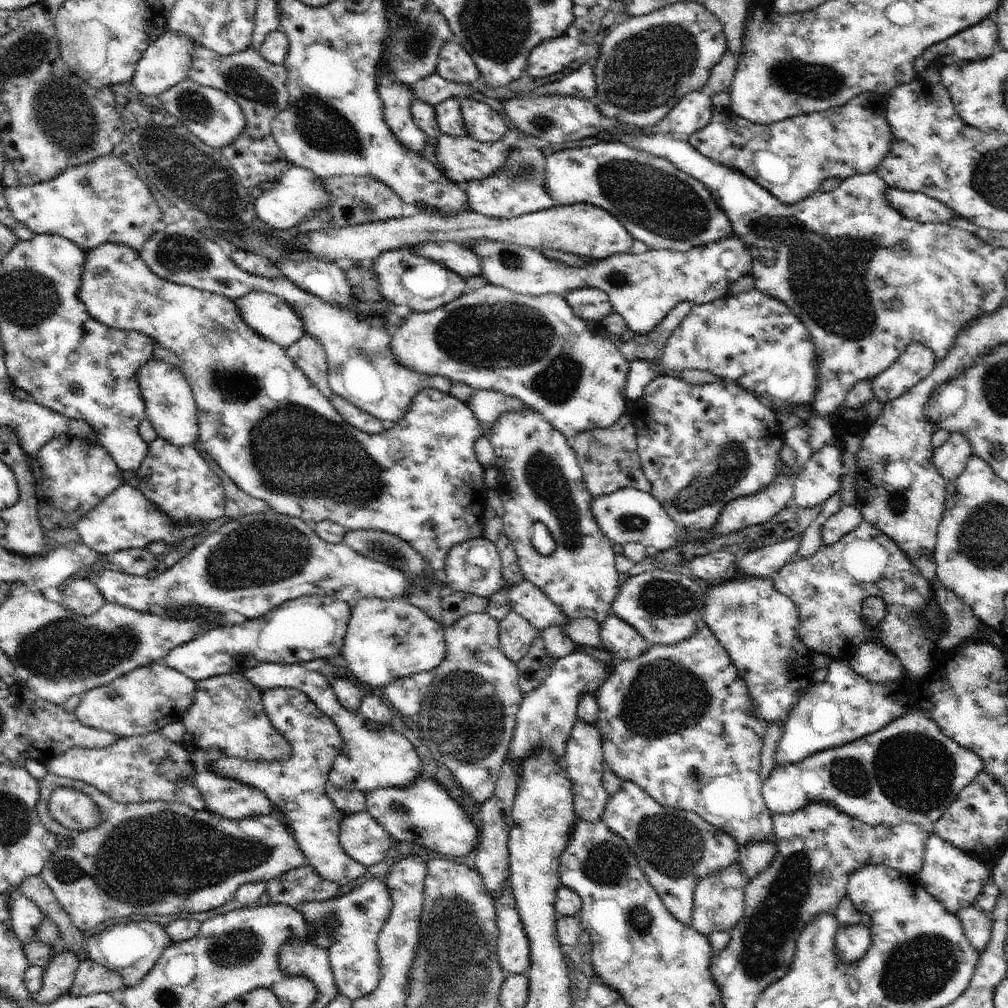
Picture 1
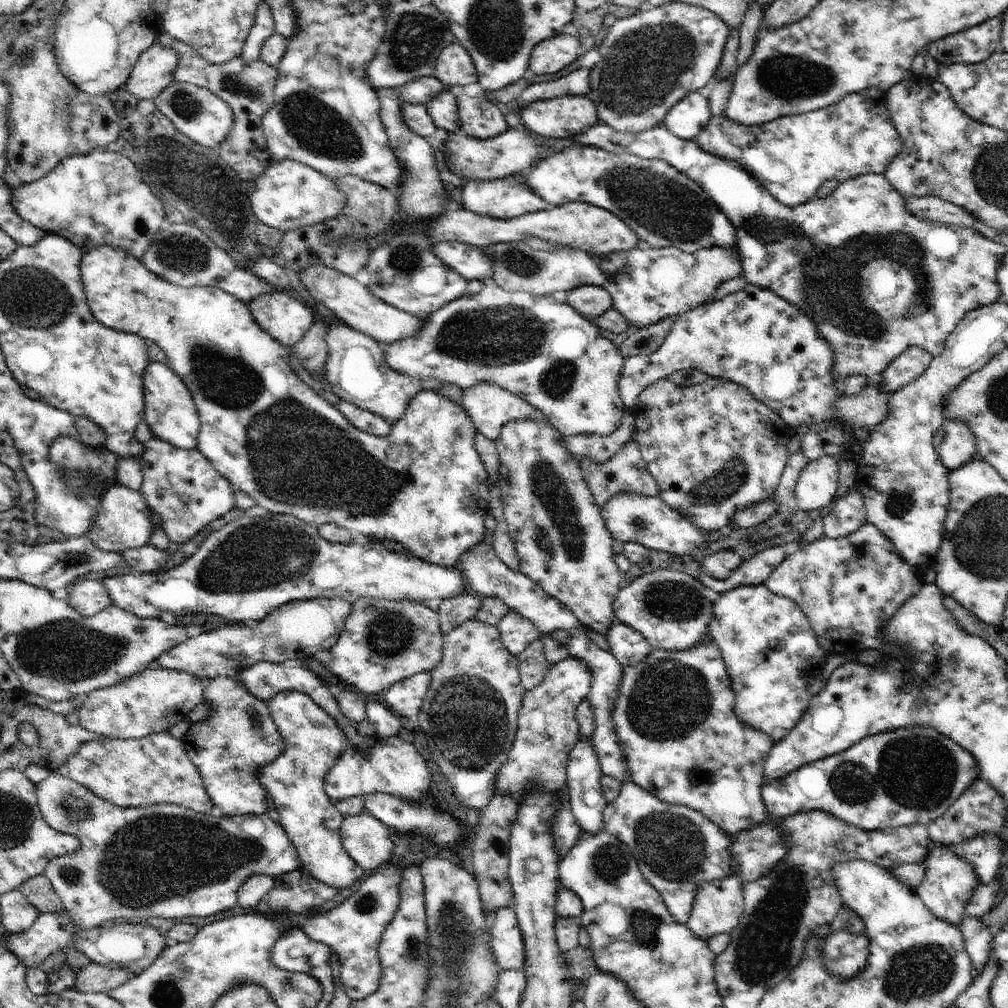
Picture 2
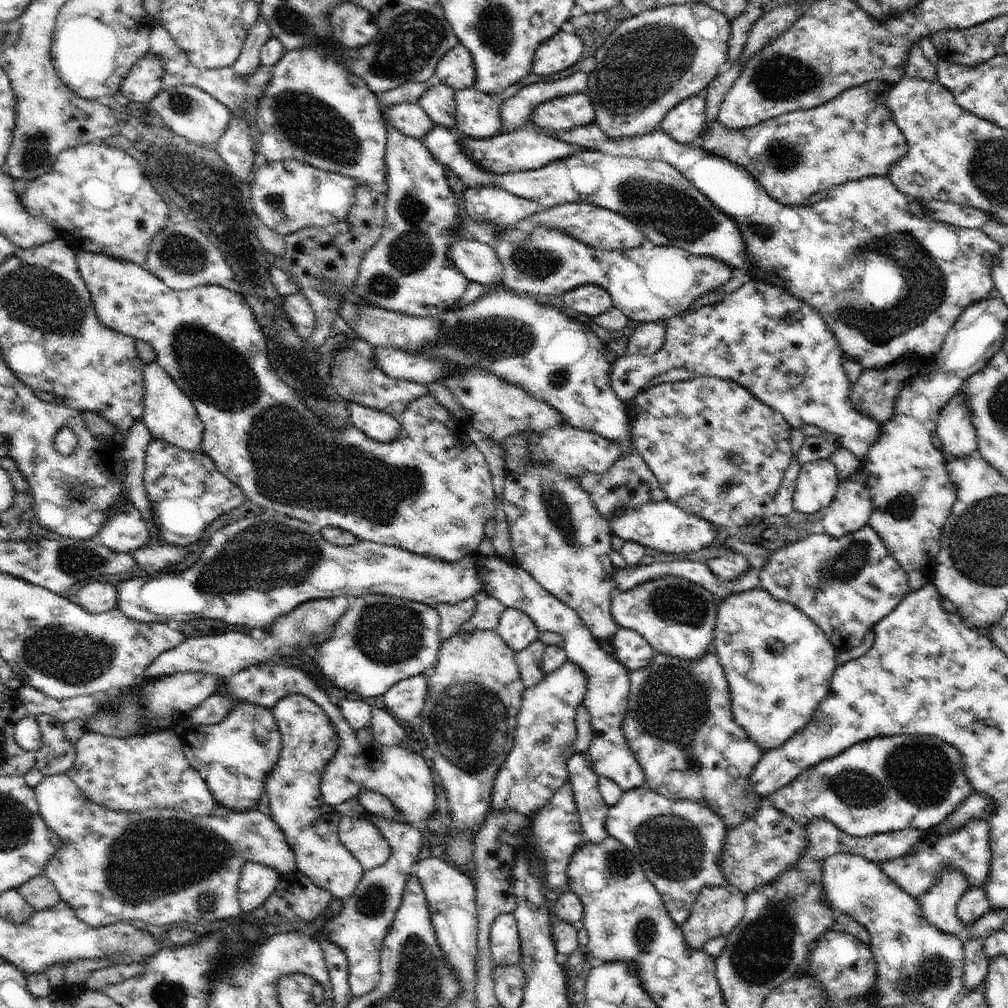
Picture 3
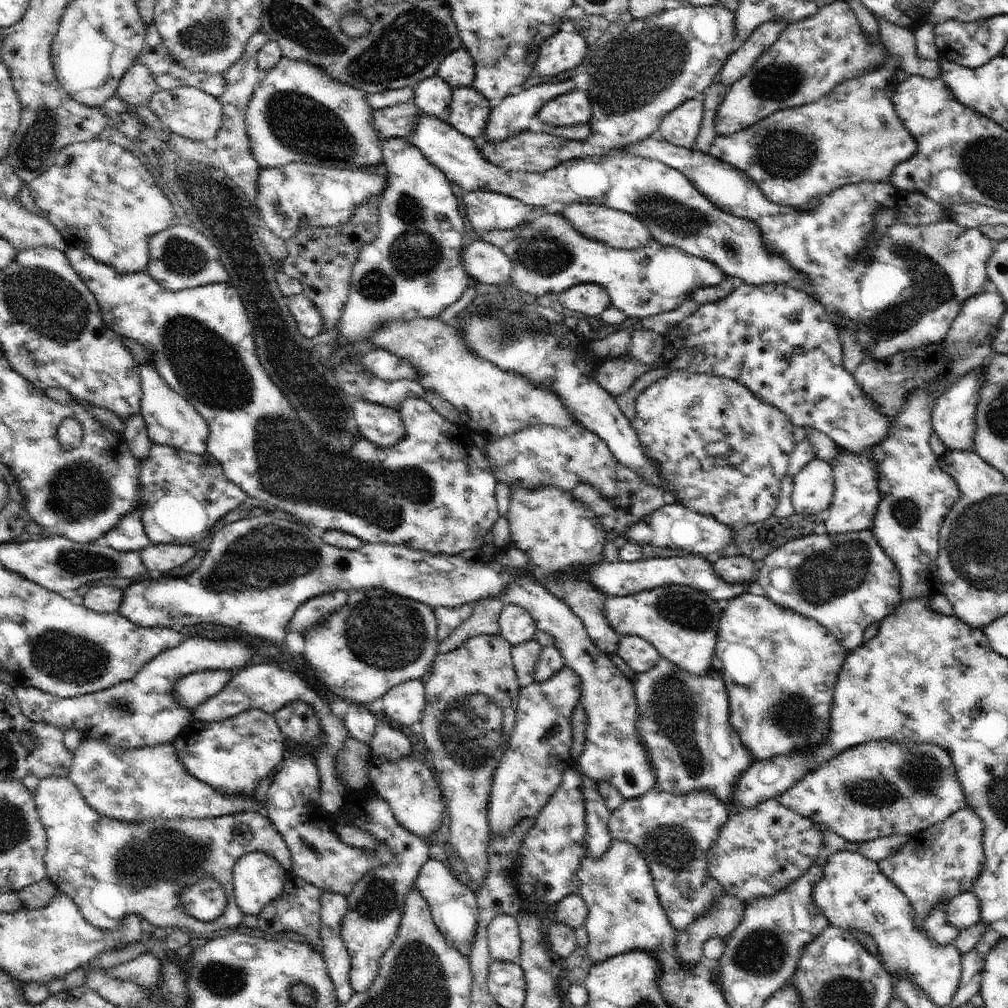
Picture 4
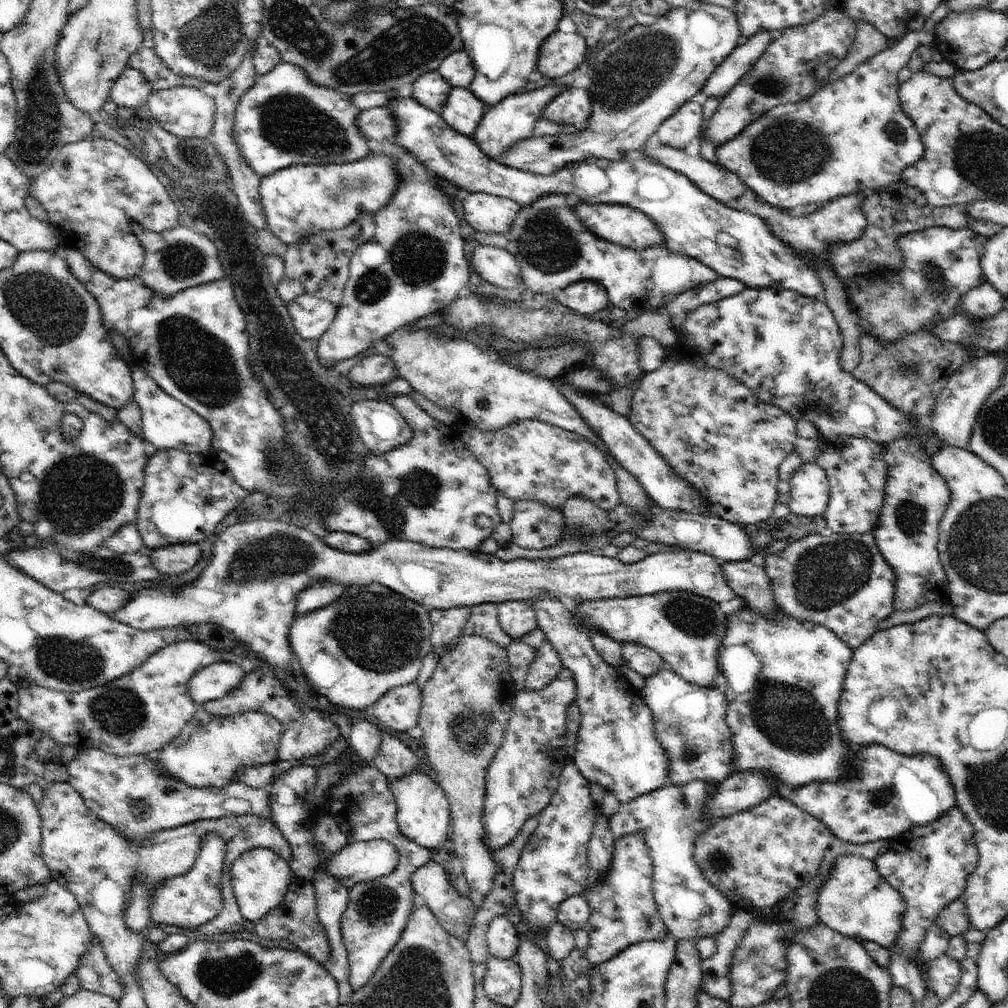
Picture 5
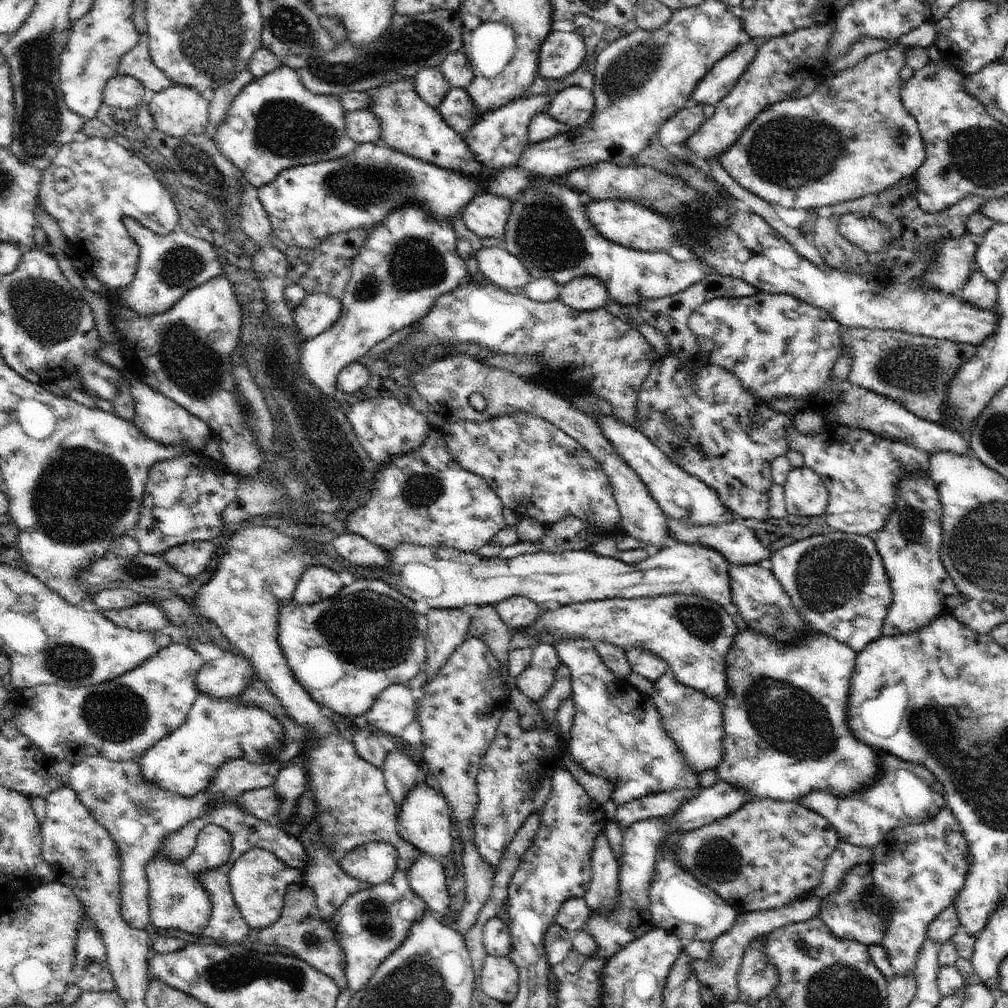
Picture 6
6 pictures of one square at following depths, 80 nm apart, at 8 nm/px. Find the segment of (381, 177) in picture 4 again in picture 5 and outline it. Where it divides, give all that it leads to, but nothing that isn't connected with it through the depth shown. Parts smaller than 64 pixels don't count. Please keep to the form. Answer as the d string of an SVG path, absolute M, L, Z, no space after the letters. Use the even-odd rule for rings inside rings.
M377 148L372 155L369 157L364 157L362 160L356 161L354 163L344 163L341 165L296 165L291 167L286 167L285 169L276 171L274 175L265 176L261 179L259 186L259 193L261 196L261 202L263 204L265 219L268 228L287 246L296 244L298 241L301 242L308 235L313 235L314 233L319 233L322 231L333 231L344 227L347 227L350 223L353 223L363 212L368 211L372 213L373 216L376 211L379 211L385 204L389 203L392 198L393 192L396 190L397 184L401 179L397 176L394 166L394 158L384 155L378 152Z

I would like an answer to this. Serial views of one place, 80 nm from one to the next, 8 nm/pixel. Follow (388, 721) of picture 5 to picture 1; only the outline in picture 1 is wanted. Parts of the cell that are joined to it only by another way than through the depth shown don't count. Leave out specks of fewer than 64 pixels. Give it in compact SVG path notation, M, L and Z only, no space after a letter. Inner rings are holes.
M430 670L396 679L386 687L385 698L393 705L392 708L396 713L406 716L419 713L434 675L435 673Z

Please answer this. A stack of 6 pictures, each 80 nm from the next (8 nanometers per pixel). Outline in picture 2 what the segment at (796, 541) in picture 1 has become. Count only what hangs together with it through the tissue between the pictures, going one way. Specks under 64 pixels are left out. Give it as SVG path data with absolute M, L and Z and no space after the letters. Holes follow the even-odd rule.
M789 543L788 545L763 549L757 555L743 560L739 564L739 568L724 580L712 578L708 573L703 573L701 569L690 573L704 586L721 595L723 592L728 592L740 585L762 584L774 572L776 566L798 548L800 548L800 543Z

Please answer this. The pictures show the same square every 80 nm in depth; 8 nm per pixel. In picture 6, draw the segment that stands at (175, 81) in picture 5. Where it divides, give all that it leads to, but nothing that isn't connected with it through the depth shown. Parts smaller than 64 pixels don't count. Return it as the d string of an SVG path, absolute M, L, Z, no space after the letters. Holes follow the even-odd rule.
M142 33L139 43L122 57L117 74L135 76L141 80L149 95L177 84L154 64L149 53L149 40L146 33Z

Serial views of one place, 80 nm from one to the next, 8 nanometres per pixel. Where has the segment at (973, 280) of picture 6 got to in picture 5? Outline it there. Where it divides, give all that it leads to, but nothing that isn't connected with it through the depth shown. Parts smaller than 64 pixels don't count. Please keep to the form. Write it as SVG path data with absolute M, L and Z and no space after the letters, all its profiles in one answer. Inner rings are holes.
M982 282L961 298L961 312L980 321L996 316L1003 308L1003 296L990 283Z

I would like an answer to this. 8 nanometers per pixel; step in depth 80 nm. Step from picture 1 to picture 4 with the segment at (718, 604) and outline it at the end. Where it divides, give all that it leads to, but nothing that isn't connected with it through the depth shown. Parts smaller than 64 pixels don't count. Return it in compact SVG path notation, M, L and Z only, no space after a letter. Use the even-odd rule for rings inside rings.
M751 589L749 593L743 593L729 601L728 608L723 610L722 618L718 622L718 640L716 640L714 657L717 667L720 668L729 696L730 725L738 732L740 742L750 750L752 760L770 760L774 756L798 752L800 748L810 748L812 750L822 740L826 740L826 734L828 734L828 728L830 728L830 710L832 710L832 702L834 702L834 686L838 682L838 674L840 674L840 670L842 670L842 666L844 666L848 655L849 651L830 634L828 628L824 628L816 620L806 618L800 614L796 614L796 612L786 610L786 608L774 604L774 602L768 600L760 591Z

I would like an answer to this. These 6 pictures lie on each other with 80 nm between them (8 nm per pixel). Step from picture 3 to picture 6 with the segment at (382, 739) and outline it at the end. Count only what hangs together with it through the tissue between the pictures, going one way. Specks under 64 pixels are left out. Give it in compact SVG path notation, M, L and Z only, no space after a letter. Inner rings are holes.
M388 752L382 770L387 791L390 792L394 804L402 806L402 800L410 794L410 790L421 779L419 758L414 752Z

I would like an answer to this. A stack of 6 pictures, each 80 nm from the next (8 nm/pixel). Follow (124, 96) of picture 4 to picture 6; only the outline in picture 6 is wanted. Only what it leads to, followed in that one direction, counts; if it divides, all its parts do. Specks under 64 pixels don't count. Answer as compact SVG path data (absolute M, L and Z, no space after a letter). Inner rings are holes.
M116 74L106 83L103 104L117 109L136 109L148 96L141 80L129 74Z

